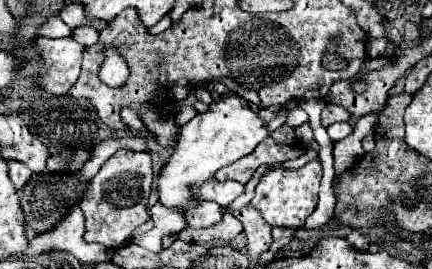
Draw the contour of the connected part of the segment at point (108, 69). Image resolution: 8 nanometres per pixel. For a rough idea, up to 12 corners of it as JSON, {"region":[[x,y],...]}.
{"region":[[112,47],[100,69],[100,79],[110,87],[126,81],[128,65]]}

